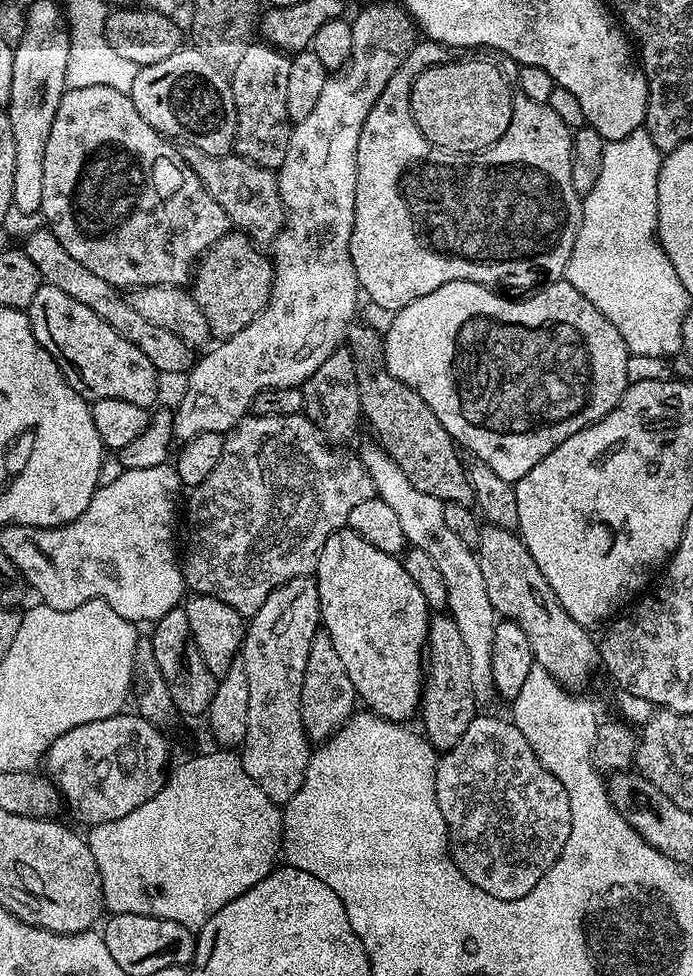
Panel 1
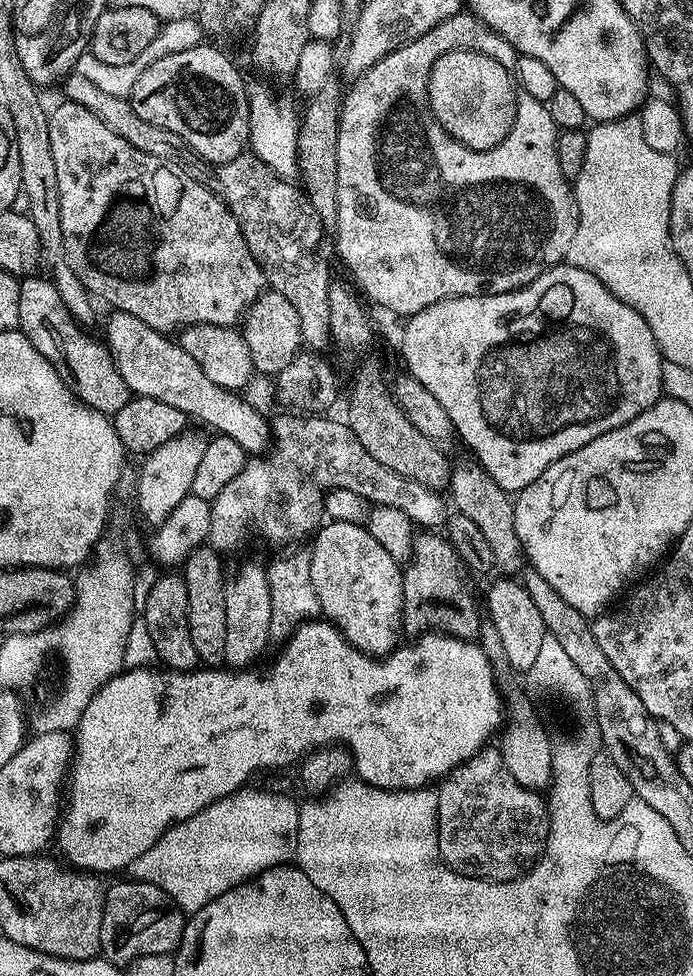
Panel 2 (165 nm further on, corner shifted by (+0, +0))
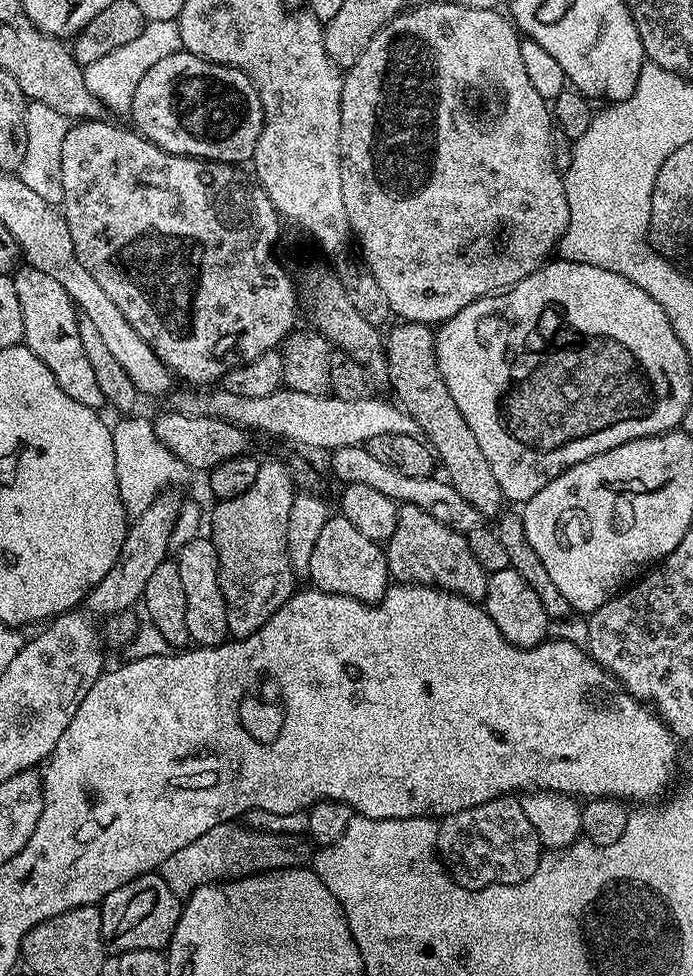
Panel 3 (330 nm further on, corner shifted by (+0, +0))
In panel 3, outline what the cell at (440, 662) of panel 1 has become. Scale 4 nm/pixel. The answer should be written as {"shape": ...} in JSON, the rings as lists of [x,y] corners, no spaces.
{"shape":[[[413,504],[399,505],[394,534],[386,541],[386,555],[388,557],[388,575],[393,581],[402,584],[422,584],[455,592],[457,596],[473,602],[483,601],[484,592],[488,589],[486,569],[484,565],[476,561],[476,556],[468,547],[467,535],[454,531],[447,524],[438,522],[429,512],[424,512]]]}

